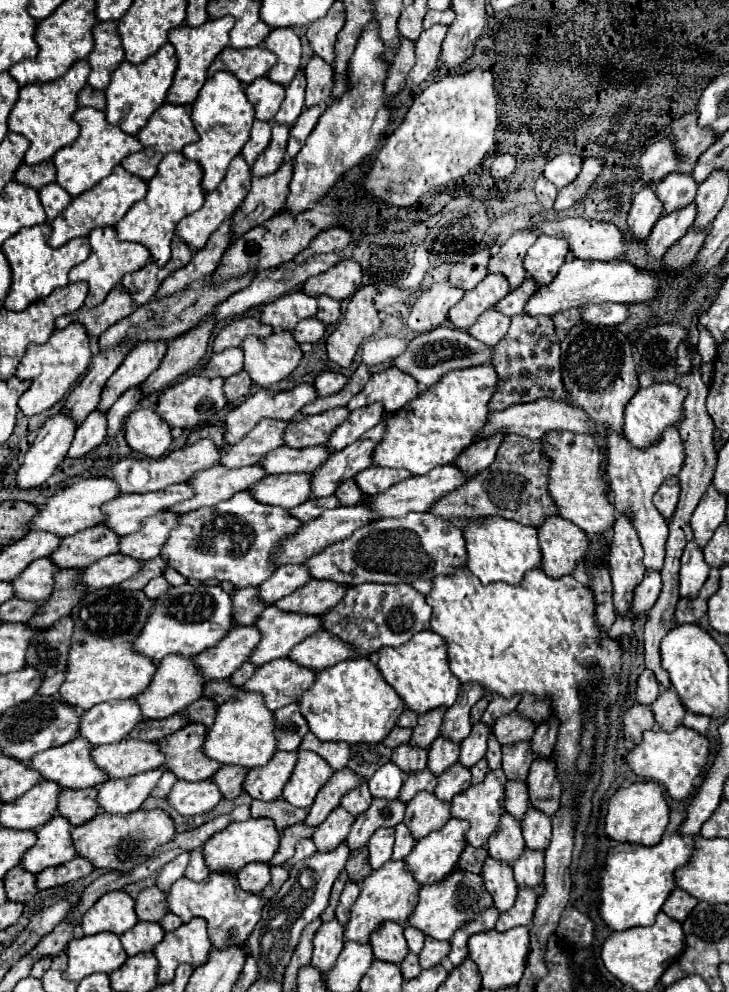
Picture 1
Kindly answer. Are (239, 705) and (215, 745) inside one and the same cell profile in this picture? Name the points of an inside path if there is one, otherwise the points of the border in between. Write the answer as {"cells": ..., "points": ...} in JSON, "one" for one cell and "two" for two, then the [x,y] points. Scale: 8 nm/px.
{"cells":"one","points":[[239,725]]}

